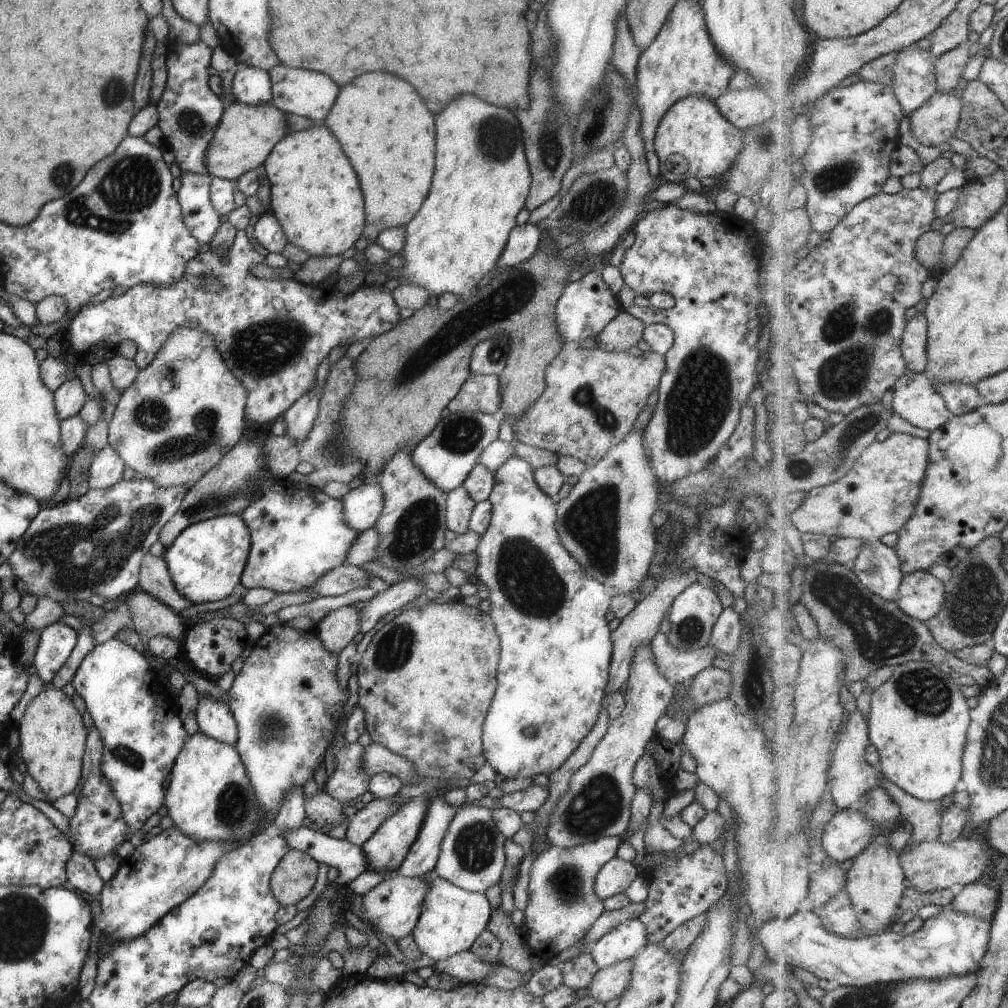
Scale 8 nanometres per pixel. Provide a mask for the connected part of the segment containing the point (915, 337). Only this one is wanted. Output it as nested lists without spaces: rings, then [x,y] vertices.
[[[925,313],[916,315],[907,322],[903,336],[902,354],[908,368],[915,373],[925,373],[929,364],[927,353],[928,321]]]

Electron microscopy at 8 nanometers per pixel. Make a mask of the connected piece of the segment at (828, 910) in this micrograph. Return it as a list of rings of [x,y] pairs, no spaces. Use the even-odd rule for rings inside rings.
[[[847,886],[827,906],[819,908],[818,916],[821,924],[837,936],[843,938],[859,936],[861,922],[855,912],[855,904],[851,902],[851,896],[847,892]]]

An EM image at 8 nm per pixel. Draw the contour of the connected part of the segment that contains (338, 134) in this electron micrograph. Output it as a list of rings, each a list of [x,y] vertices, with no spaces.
[[[377,72],[377,74],[361,74],[353,78],[349,84],[345,84],[325,115],[323,124],[339,140],[361,184],[365,200],[365,220],[359,240],[352,248],[352,253],[359,255],[365,247],[375,243],[376,236],[383,229],[407,224],[421,206],[421,202],[425,200],[429,190],[429,180],[433,174],[433,150],[435,150],[433,116],[429,114],[417,92],[405,80],[387,72]]]

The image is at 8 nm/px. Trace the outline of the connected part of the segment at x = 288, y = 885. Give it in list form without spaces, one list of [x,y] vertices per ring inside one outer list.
[[[288,849],[270,876],[269,890],[278,906],[295,905],[309,894],[318,865],[308,854]]]

